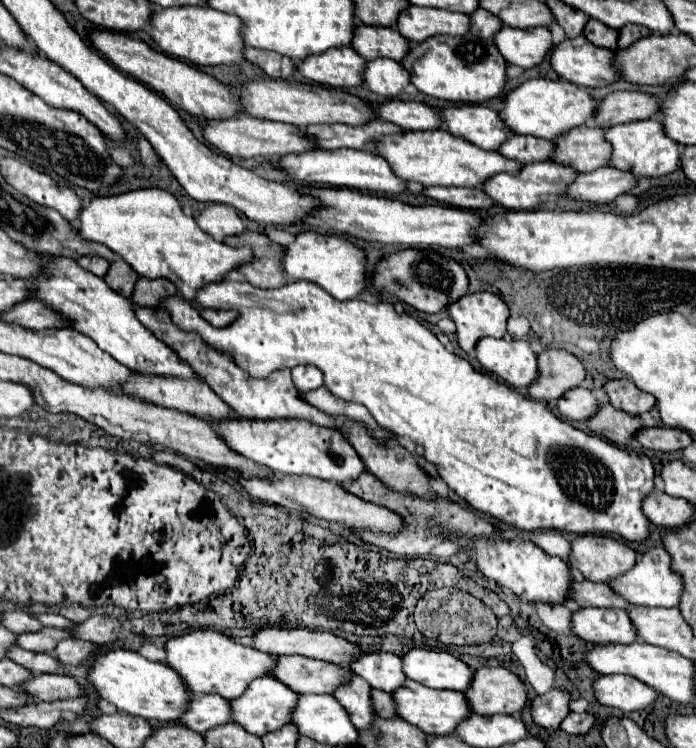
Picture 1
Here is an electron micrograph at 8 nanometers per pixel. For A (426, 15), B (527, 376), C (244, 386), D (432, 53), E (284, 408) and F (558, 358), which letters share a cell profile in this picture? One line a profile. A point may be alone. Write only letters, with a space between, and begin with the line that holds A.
A
B
C E
D
F

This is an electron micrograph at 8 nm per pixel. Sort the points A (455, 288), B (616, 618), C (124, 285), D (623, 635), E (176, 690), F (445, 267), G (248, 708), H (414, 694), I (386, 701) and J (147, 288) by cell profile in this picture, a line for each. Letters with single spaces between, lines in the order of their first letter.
A F
B D
C
E
G
H
I
J

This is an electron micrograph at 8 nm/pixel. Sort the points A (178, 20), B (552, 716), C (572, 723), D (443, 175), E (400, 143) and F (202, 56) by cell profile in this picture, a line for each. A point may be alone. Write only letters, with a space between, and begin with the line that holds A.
A F
B
C
D E

